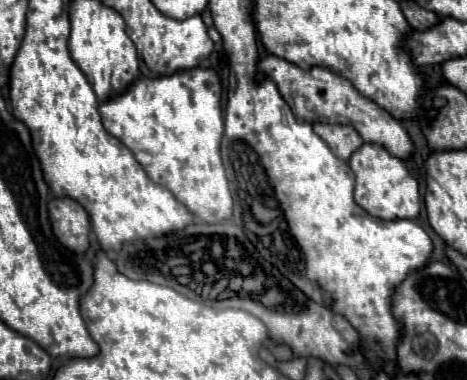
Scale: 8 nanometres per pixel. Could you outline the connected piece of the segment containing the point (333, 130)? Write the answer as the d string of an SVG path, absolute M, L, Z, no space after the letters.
M315 122L313 124L313 130L327 142L327 146L333 150L333 154L337 158L341 158L343 162L347 162L349 156L363 144L361 136L351 126Z

